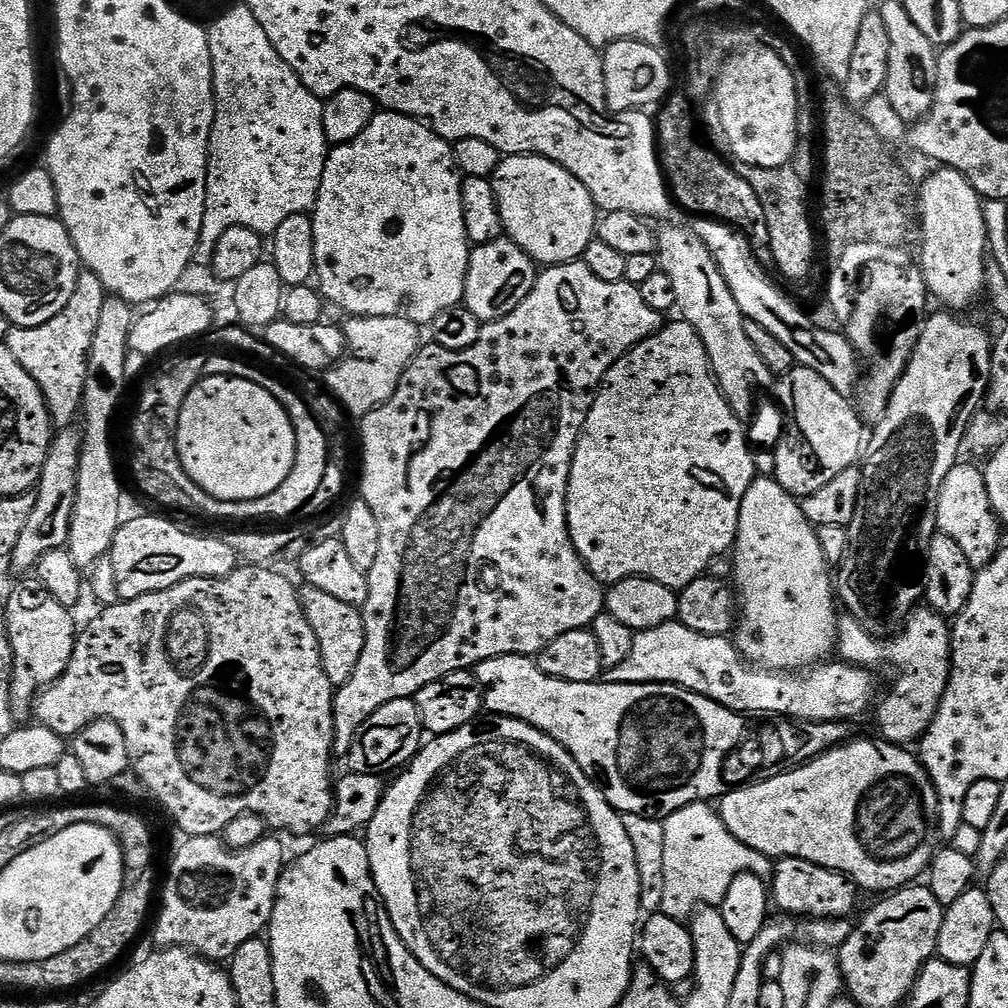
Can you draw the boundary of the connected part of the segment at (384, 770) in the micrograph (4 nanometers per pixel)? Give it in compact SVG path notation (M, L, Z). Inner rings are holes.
M415 699L390 702L386 706L382 706L358 730L352 743L352 749L349 750L346 757L347 767L353 772L365 772L375 776L389 774L388 772L392 771L395 773L397 770L403 769L420 751L422 747L420 736L422 737L422 725Z

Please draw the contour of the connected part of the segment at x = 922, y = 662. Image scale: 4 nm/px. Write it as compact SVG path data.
M917 610L909 617L907 624L891 638L877 638L871 636L852 615L845 615L838 624L838 656L841 661L855 664L858 668L881 670L892 668L896 677L892 680L892 689L888 697L879 701L874 717L880 723L879 735L887 743L908 746L919 741L927 732L940 708L948 680L952 676L952 630L949 621L940 613L931 610Z

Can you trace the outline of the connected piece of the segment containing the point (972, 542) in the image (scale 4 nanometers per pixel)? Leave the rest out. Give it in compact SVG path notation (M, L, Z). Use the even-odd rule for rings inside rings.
M958 462L950 474L946 474L936 503L936 527L939 532L958 542L973 570L985 568L995 558L1002 547L1002 525L990 506L990 494L986 494L984 474L979 467Z

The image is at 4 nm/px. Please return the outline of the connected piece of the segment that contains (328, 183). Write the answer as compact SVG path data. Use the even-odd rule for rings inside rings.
M380 110L370 122L370 126L366 126L366 130L358 134L358 138L345 144L335 145L329 151L316 207L311 213L314 226L314 258L316 259L314 276L317 281L320 279L318 291L329 305L337 304L342 311L348 312L349 317L401 316L415 324L428 326L434 318L438 318L438 314L442 314L442 310L450 310L463 301L470 245L466 234L466 222L462 214L462 173L456 167L452 149L453 145L443 140L437 132L433 132L427 124L412 116L403 116L400 112Z

